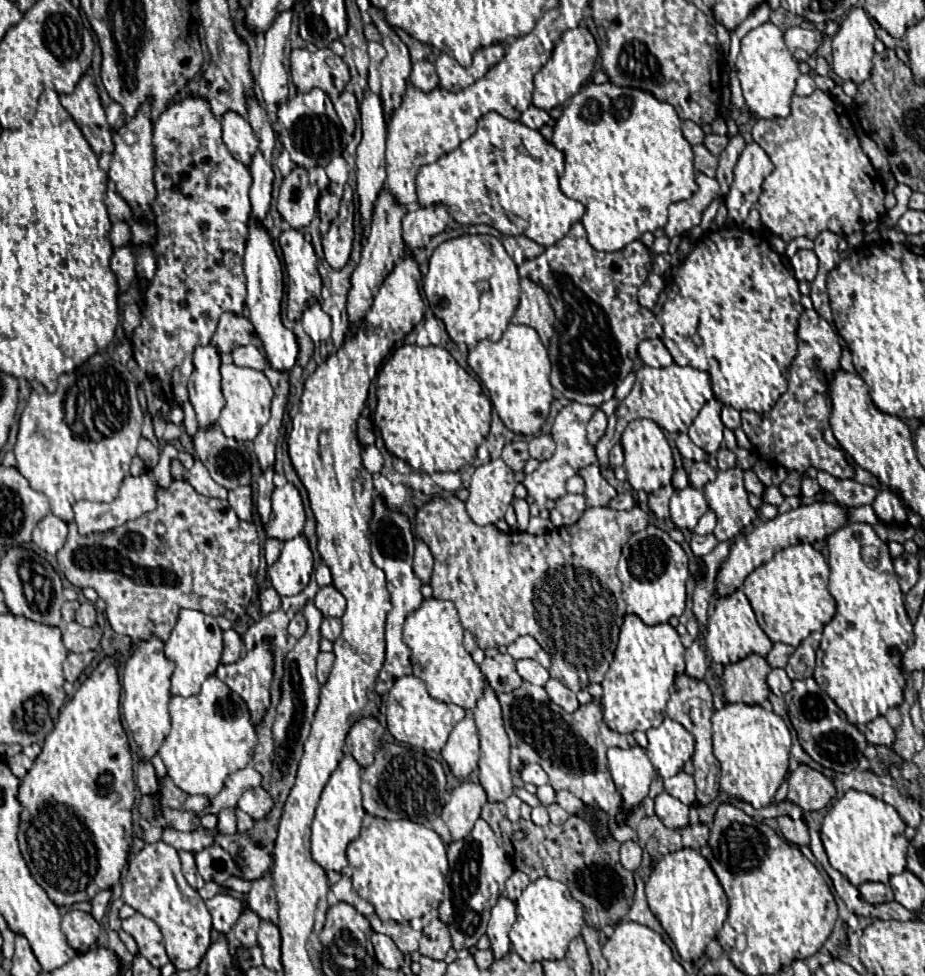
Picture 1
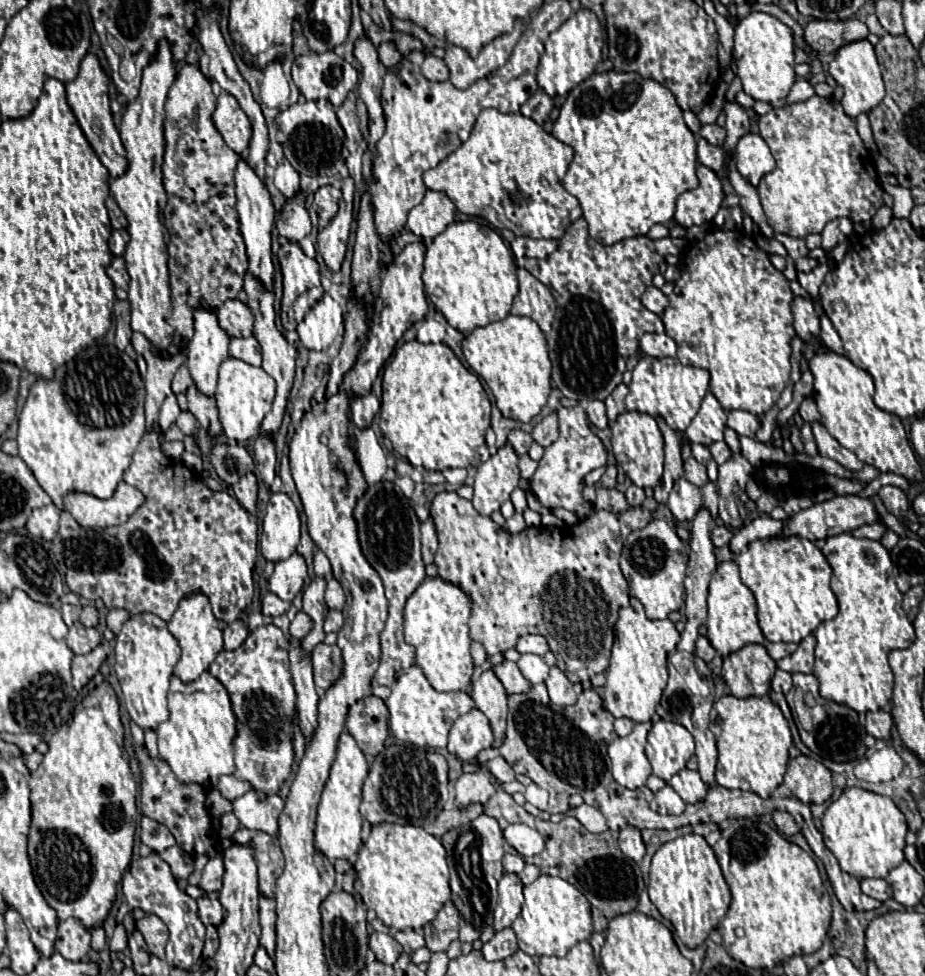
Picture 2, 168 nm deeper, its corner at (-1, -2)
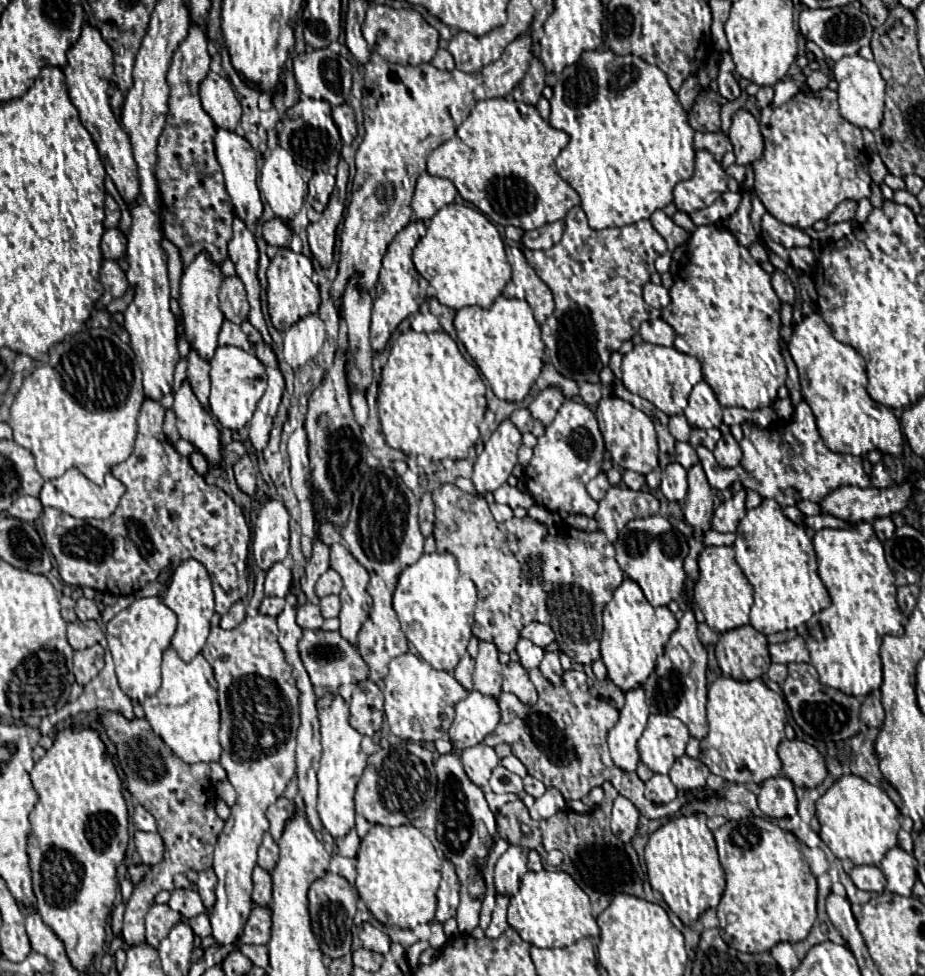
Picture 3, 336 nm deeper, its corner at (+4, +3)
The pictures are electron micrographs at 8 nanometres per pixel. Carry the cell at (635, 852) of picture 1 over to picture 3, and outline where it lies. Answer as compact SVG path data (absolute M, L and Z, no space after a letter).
M617 797L613 803L613 817L611 817L611 831L615 837L619 837L625 843L631 843L635 837L635 829L637 829L637 821L639 821L639 811L637 807L625 799L625 797Z

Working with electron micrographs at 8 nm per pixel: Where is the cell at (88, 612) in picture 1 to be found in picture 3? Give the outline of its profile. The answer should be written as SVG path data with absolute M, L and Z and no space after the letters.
M81 597L81 599L77 601L75 613L77 613L79 621L89 621L89 619L99 619L99 617L101 617L95 601L89 601L89 599L85 599L85 597Z

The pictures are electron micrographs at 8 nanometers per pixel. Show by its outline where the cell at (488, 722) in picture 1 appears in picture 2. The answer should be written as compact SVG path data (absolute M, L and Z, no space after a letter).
M488 668L486 672L480 674L480 678L472 684L472 692L470 696L476 702L476 708L482 710L494 730L494 746L498 746L498 742L502 742L502 734L506 730L506 690L502 686L502 682L498 680L498 676L494 674L494 668Z

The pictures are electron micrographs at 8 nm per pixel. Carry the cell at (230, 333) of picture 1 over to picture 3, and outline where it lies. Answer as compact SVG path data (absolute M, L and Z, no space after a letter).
M225 277L219 291L219 309L223 311L225 319L233 321L235 325L241 325L241 321L247 319L249 303L245 297L245 289L241 285L239 277Z

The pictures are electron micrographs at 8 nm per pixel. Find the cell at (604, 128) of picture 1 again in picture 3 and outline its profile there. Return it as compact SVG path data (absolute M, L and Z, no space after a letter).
M587 51L579 63L565 67L553 87L549 125L569 135L569 145L557 157L557 171L579 193L581 209L591 229L623 227L649 219L653 211L673 201L673 187L679 181L693 177L695 131L687 121L687 113L669 87L667 75L635 55L621 57L613 51Z

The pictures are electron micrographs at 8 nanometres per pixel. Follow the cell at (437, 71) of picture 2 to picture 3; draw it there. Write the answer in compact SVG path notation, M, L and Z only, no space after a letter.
M437 49L433 61L431 61L433 67L441 69L441 71L453 71L455 69L455 63L453 63L453 57L449 55L447 49Z

